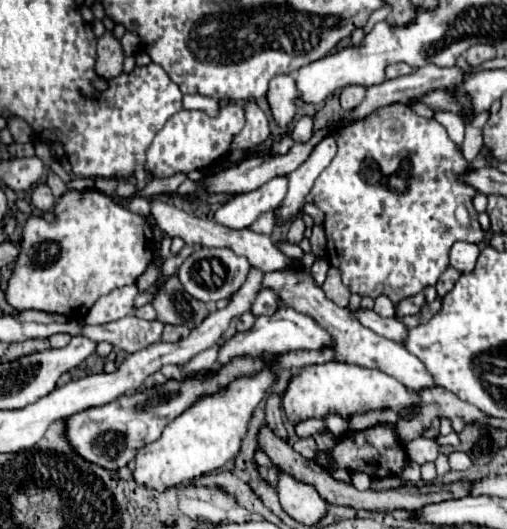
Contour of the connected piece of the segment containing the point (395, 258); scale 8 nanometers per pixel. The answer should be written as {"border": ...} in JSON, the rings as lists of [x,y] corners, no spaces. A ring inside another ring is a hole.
{"border":[[[391,104],[343,128],[335,140],[337,154],[315,180],[307,202],[325,212],[327,262],[341,270],[343,284],[353,294],[371,298],[387,296],[397,306],[403,298],[415,296],[427,286],[437,284],[439,276],[449,266],[449,248],[453,242],[465,240],[479,244],[483,240],[483,230],[473,208],[473,196],[479,192],[473,186],[459,182],[459,176],[467,174],[471,164],[435,118],[421,118],[407,104]],[[459,204],[469,210],[469,228],[461,226],[455,218],[455,208]]]}

